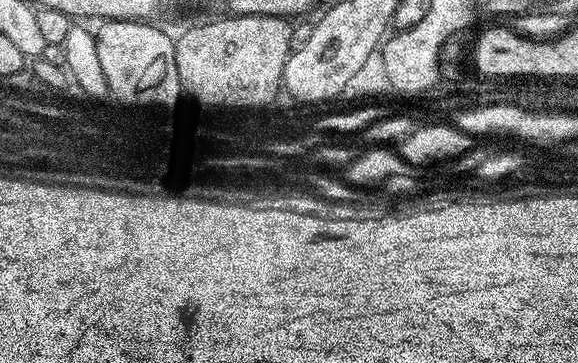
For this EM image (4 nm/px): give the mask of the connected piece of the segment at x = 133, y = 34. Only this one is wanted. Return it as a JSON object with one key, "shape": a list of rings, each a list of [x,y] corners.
{"shape":[[[110,19],[95,28],[98,62],[106,73],[111,98],[121,99],[121,104],[156,109],[152,107],[172,107],[182,99],[173,36],[152,26],[156,25],[148,21]]]}

